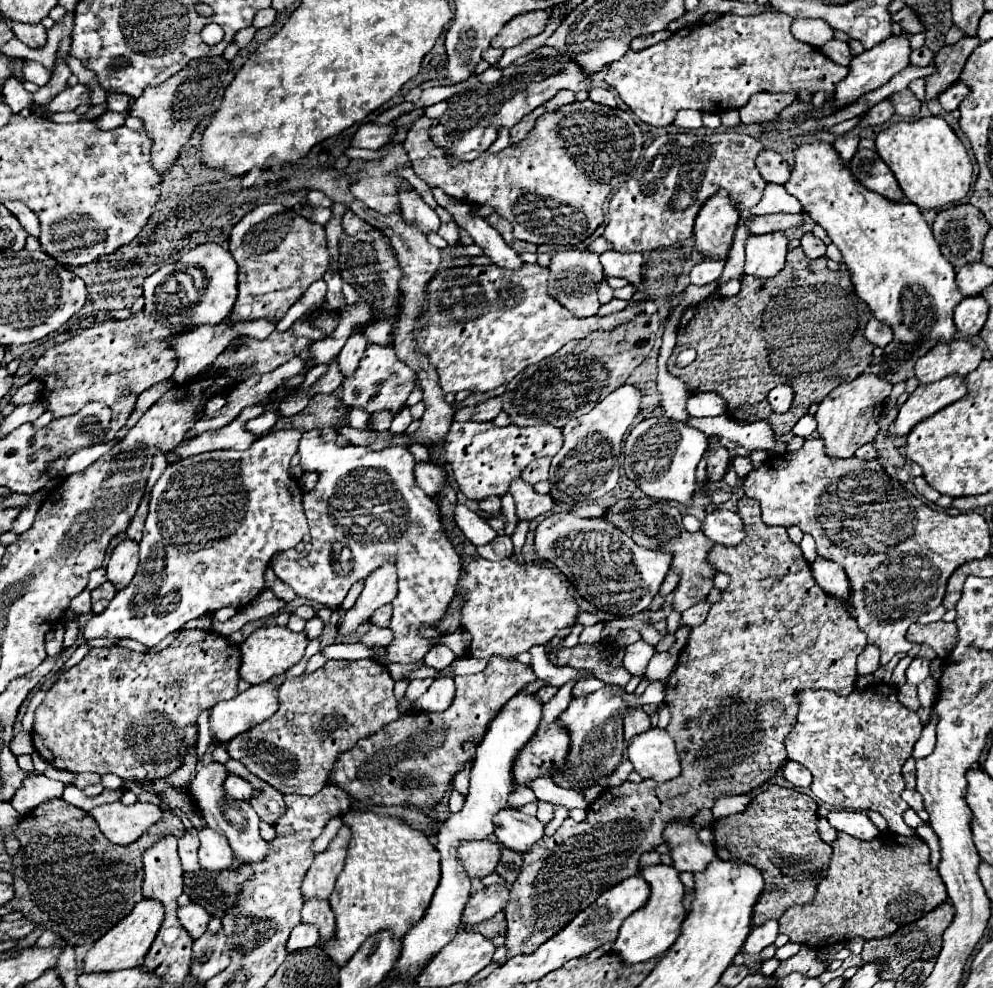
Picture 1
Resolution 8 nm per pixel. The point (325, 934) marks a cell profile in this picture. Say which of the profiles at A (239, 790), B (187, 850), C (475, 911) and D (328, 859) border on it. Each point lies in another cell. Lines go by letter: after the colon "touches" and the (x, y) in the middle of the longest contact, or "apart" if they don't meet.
A: apart
B: apart
C: apart
D: touches (316, 898)

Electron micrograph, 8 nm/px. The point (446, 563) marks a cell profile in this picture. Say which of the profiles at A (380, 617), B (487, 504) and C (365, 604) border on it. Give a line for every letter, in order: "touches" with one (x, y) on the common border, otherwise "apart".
A: touches (391, 615)
B: apart
C: touches (397, 575)

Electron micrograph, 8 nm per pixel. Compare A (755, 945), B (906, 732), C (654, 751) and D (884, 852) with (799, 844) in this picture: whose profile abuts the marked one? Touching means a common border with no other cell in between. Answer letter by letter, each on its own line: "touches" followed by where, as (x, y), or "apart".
A: touches (765, 922)
B: touches (814, 797)
C: apart
D: touches (816, 887)

